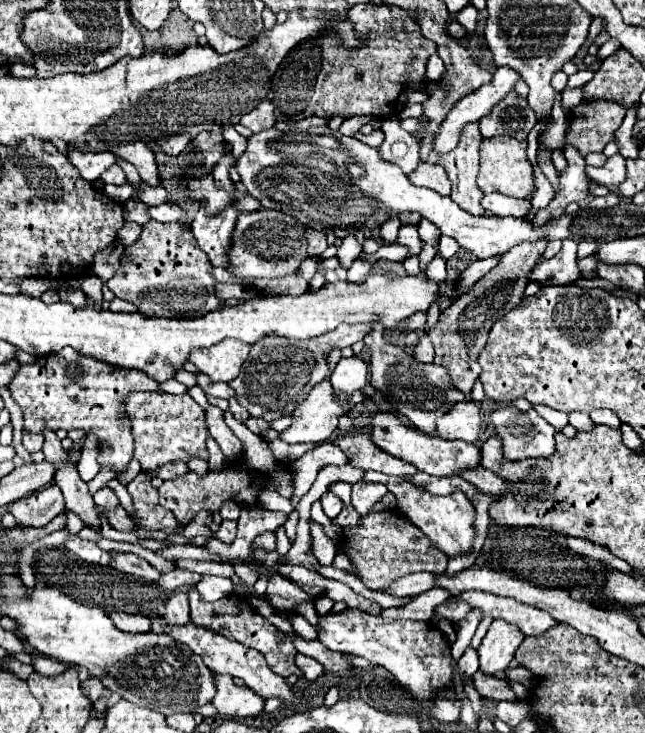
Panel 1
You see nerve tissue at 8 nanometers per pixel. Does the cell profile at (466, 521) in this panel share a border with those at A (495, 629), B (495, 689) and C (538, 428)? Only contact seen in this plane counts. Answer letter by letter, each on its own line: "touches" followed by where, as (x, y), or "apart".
A: apart
B: apart
C: apart

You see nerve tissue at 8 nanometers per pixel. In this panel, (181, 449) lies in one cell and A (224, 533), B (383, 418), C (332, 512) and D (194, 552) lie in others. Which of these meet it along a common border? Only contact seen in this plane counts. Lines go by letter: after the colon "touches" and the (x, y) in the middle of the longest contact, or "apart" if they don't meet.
A: apart
B: apart
C: apart
D: apart

